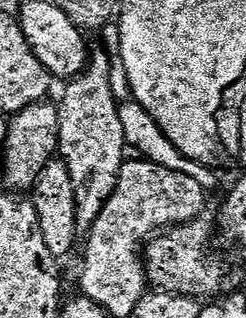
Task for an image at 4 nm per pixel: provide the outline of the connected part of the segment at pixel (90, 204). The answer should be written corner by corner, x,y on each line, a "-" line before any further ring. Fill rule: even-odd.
103,56
90,57
89,63
80,71
79,75
70,81
63,101
58,101
59,130
57,133
57,152
64,164
67,173
71,175
71,182
75,187
75,227
86,230
101,212
107,199
113,194
117,186
117,178
121,166
125,163
123,148
125,141
121,130
119,117
120,101
115,100
115,92
111,89
111,72
107,69
107,60

